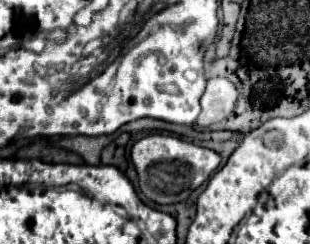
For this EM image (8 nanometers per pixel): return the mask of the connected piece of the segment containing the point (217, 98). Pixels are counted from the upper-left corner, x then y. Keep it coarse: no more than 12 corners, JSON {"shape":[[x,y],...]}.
{"shape":[[210,78],[200,100],[198,126],[228,118],[238,88],[228,78]]}

